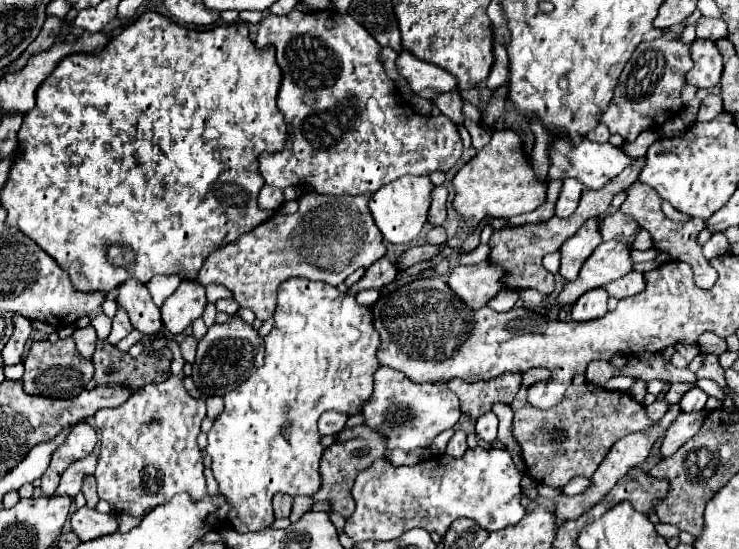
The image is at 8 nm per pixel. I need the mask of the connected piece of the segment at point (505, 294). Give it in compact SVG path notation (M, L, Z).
M505 288L505 290L501 290L501 294L499 294L495 300L491 300L487 306L491 306L491 308L497 310L497 312L507 312L507 310L511 310L511 308L515 306L517 300L519 300L519 292Z

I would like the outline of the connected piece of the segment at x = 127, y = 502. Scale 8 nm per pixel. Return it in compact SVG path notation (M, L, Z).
M131 330L129 336L125 336L119 342L119 348L127 352L133 344L137 344L141 340L144 350L149 352L153 340L161 337L166 339L166 347L171 348L171 352L173 352L173 370L171 370L173 376L167 378L163 384L148 384L134 388L131 398L123 406L117 406L111 410L105 408L105 410L99 410L99 414L95 414L95 424L101 430L101 452L99 452L97 472L95 472L99 498L107 500L117 514L131 514L135 518L143 518L155 506L159 506L159 492L163 494L165 500L171 500L175 494L185 492L185 490L191 490L193 498L203 498L207 494L205 476L203 476L203 456L197 446L197 436L201 432L199 428L205 418L205 400L191 398L187 394L187 390L183 388L185 360L181 356L179 346L173 340L168 340L162 332L147 338L147 336L139 334L139 330Z

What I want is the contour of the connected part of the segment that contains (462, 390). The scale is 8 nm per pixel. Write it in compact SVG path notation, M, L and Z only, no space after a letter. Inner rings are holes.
M505 372L497 378L491 378L487 382L465 382L465 380L451 380L451 390L461 400L461 412L469 414L473 418L479 418L481 414L489 412L493 404L503 402L511 404L515 394L521 388L521 374L519 372Z

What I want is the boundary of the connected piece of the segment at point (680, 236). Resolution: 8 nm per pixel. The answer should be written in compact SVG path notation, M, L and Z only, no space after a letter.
M639 180L633 182L625 190L625 194L627 194L627 198L621 204L621 212L627 214L627 216L631 216L641 228L649 230L651 236L655 238L655 246L661 248L661 250L665 250L665 252L669 252L669 256L673 260L683 260L683 262L691 264L693 266L693 274L695 274L695 284L699 288L711 288L715 284L715 280L717 280L717 272L715 272L713 266L709 266L709 262L705 260L705 256L701 252L701 246L697 244L697 236L705 228L705 222L697 220L697 218L691 218L685 224L675 224L675 222L667 220L663 216L663 212L661 212L661 196L649 184L645 184L645 182L639 182Z

